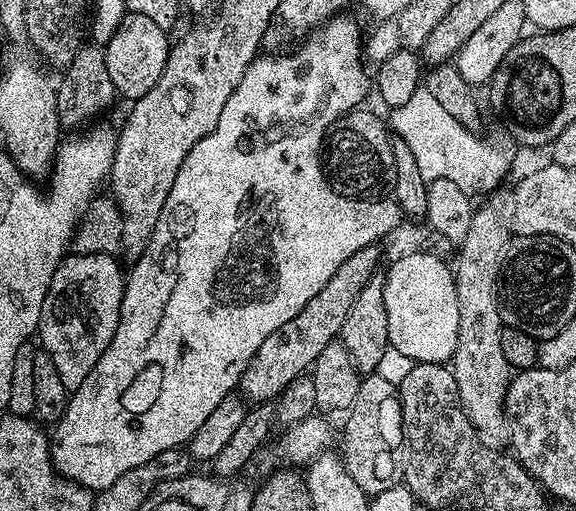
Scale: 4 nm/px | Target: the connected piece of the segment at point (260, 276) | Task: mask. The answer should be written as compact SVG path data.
M335 16L329 22L317 27L305 39L307 42L299 50L292 51L291 54L278 54L275 58L265 58L265 56L255 58L251 62L250 67L244 72L240 84L236 84L236 92L232 92L232 96L228 96L228 104L224 104L224 112L220 112L220 118L216 120L216 126L204 136L204 140L200 140L195 144L192 152L188 152L184 164L180 164L180 172L176 176L176 184L172 184L172 192L168 192L168 200L164 200L164 208L160 212L160 220L156 220L156 228L152 232L152 236L148 240L144 252L129 267L130 274L128 270L128 273L125 275L124 285L122 287L122 303L120 304L120 320L116 324L116 332L108 344L108 348L104 348L104 356L100 356L96 368L92 368L92 372L88 372L88 377L84 380L84 384L80 384L80 388L69 395L64 416L53 427L54 434L52 430L52 437L50 438L50 459L54 461L55 470L63 478L69 478L77 486L84 486L91 492L107 490L112 484L112 480L124 476L124 472L128 472L132 468L136 468L140 464L144 464L148 460L160 456L166 450L176 450L185 447L189 443L190 437L196 432L196 428L200 428L200 424L204 424L204 420L208 420L208 415L217 408L220 400L224 400L228 395L235 393L236 387L241 383L244 368L248 368L248 360L252 360L252 356L256 356L256 348L260 348L260 344L264 344L264 340L268 340L268 336L272 336L272 332L276 332L276 328L288 324L288 320L292 320L292 316L299 314L304 308L304 304L308 304L308 300L312 300L312 296L316 296L320 292L320 288L324 288L324 284L328 284L328 280L332 280L332 276L336 276L336 268L340 268L340 264L344 264L344 260L348 260L348 256L360 252L360 248L368 248L369 246L381 243L380 240L385 234L387 236L393 235L398 227L402 225L404 221L402 209L398 207L397 202L393 200L387 200L387 202L370 202L374 200L363 200L358 196L344 194L341 190L331 185L328 181L327 171L324 169L322 157L324 154L324 143L328 138L328 131L345 114L359 109L365 103L362 101L366 98L366 74L362 71L362 62L364 63L364 38L363 35L358 35L358 26L352 19L342 17L346 16Z

